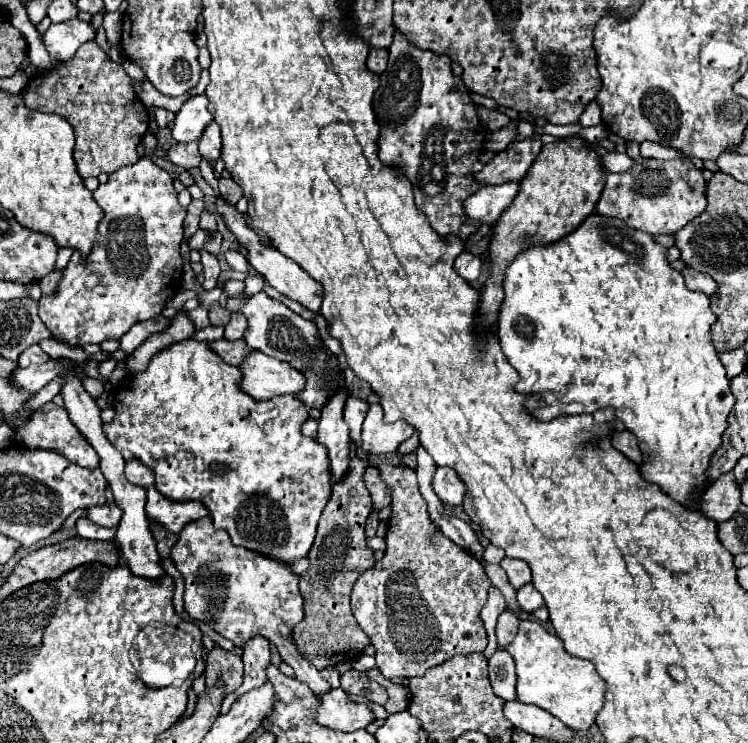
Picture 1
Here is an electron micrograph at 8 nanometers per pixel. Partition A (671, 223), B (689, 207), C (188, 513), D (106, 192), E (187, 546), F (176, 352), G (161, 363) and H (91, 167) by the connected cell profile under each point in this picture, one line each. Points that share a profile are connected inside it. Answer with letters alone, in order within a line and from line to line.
A B
C
D
E
F G
H

